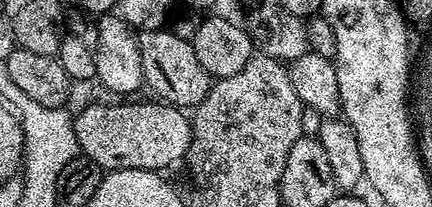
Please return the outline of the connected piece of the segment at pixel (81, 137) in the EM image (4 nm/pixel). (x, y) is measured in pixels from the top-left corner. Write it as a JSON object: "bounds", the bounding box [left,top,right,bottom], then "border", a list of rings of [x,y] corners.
{"bounds":[74,100,192,171],"border":[[[124,100],[121,106],[88,106],[74,118],[76,145],[79,153],[92,162],[98,163],[101,171],[109,170],[155,170],[163,171],[163,166],[172,166],[183,159],[190,148],[192,123],[189,115],[181,107],[170,106],[159,100],[152,102],[132,102]]]}

